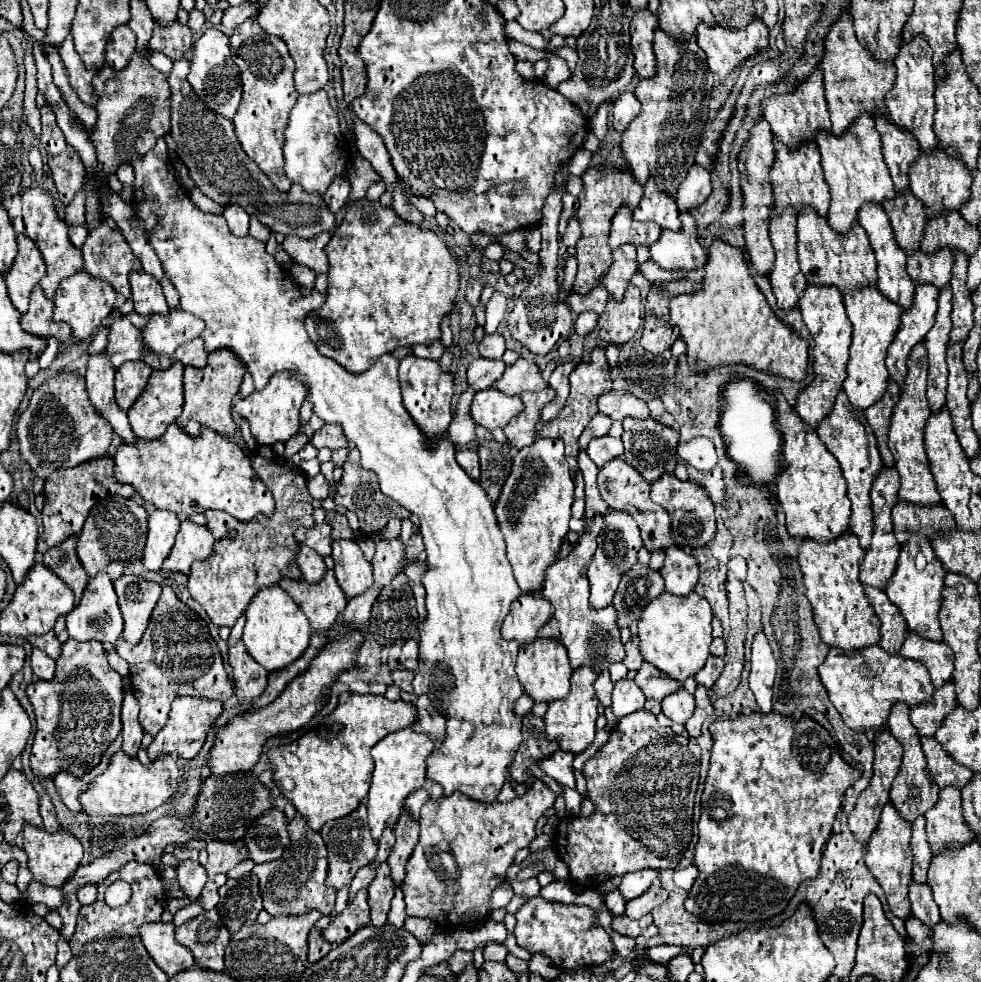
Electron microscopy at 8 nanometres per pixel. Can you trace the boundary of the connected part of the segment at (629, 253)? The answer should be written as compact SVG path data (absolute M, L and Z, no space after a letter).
M624 244L624 246L612 250L612 266L608 268L606 276L602 278L602 286L616 300L622 300L636 266L638 266L636 248L632 244Z

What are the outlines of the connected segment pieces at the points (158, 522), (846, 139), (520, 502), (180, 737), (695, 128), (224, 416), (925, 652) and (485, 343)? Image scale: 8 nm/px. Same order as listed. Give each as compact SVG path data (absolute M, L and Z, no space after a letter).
M154 510L148 518L150 532L144 546L144 566L148 570L162 570L162 562L168 558L174 538L180 528L180 520L170 510Z
M862 114L856 118L856 126L852 126L842 138L822 132L816 136L816 144L822 154L822 168L832 194L828 224L844 236L858 222L858 212L864 204L882 204L884 200L892 200L896 194L888 166L882 158L882 140L876 132L874 120L868 114Z
M536 438L532 446L522 448L514 456L512 472L502 486L494 512L508 546L508 560L514 568L514 578L524 594L540 592L544 586L544 570L558 560L560 546L570 530L572 500L574 482L568 472L564 442L560 442L560 438Z
M192 696L176 698L172 702L172 712L166 726L160 730L160 734L152 740L148 748L148 758L156 760L160 754L178 754L180 758L186 758L186 760L196 758L206 742L210 728L214 726L220 714L222 714L222 702L218 700L204 700L204 698L192 698Z
M656 30L654 54L658 60L656 76L638 82L634 96L640 100L642 110L624 130L620 146L638 184L644 186L648 178L654 176L658 190L674 196L678 192L678 184L686 178L690 166L694 164L702 128L708 120L714 76L706 66L704 52L696 44L696 38L672 40L662 30Z
M216 350L208 356L206 368L184 368L184 410L176 418L176 424L188 430L190 422L198 422L198 426L206 426L220 436L234 436L236 424L232 418L232 398L238 394L244 376L244 364L230 350Z
M908 634L900 654L904 658L922 662L928 668L934 688L940 688L944 686L944 682L950 682L954 672L954 654L946 642L930 642L918 638L916 634Z
M496 332L490 336L484 336L482 342L478 344L478 352L482 358L490 358L490 360L500 360L504 354L506 346L504 346L504 338Z

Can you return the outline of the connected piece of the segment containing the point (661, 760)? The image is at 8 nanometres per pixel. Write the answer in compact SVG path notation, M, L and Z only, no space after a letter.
M638 710L626 718L622 718L618 722L618 726L610 732L608 742L596 752L594 758L590 758L584 764L582 770L586 782L588 782L588 792L590 792L590 800L596 804L596 812L590 818L564 818L556 830L556 842L554 848L558 852L558 856L568 864L570 868L570 880L586 886L586 888L596 888L598 884L606 882L610 876L624 876L628 872L634 870L642 870L642 868L654 868L654 870L662 870L662 868L676 868L676 864L680 862L680 858L684 856L690 840L692 840L692 808L694 808L694 796L698 790L698 780L700 780L700 746L696 744L694 738L684 738L672 732L672 728L662 728L656 722L656 716L652 712L646 710Z

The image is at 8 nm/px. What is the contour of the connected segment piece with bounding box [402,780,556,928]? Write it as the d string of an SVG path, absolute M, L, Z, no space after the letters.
M536 780L522 798L514 798L508 804L484 804L460 792L448 798L428 800L420 814L420 842L416 844L414 854L408 860L408 876L402 886L406 914L416 918L430 918L440 928L458 926L466 916L466 910L478 910L478 920L486 918L492 892L506 880L506 870L514 862L516 852L526 848L536 838L536 822L548 808L552 808L554 800L556 794L542 780Z

